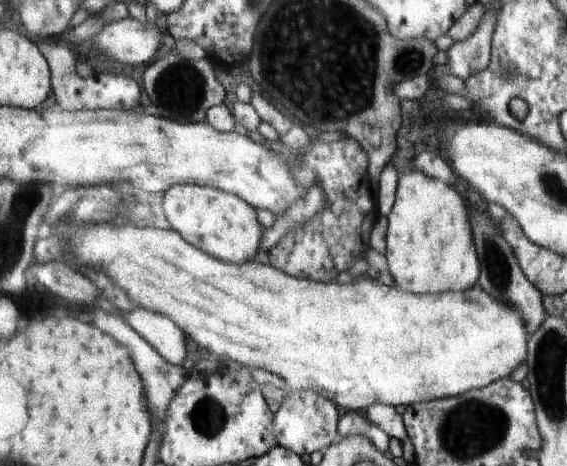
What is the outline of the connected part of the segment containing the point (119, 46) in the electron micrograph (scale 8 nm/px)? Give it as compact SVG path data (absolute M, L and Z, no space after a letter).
M129 16L107 24L91 43L100 48L100 54L115 62L141 66L147 65L156 56L161 38L157 27Z

